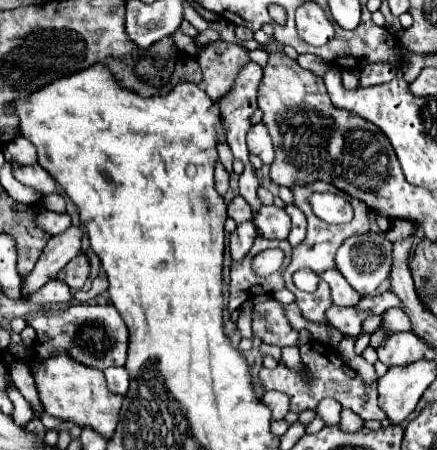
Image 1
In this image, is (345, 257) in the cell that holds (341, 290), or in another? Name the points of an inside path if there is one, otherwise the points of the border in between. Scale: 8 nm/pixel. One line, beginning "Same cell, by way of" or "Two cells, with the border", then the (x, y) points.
Two cells, with the border (336, 267), (338, 267), (338, 270), (350, 283), (350, 286), (360, 293), (361, 297)

